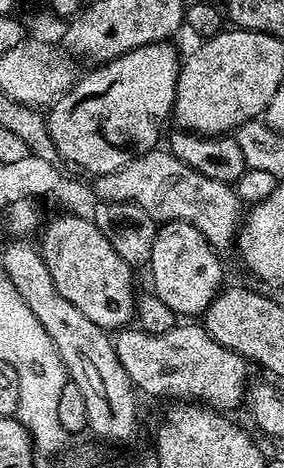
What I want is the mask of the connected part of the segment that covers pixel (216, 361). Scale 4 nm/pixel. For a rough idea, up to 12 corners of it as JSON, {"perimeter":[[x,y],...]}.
{"perimeter":[[202,324],[124,327],[136,390],[216,411],[244,404],[248,360]]}

